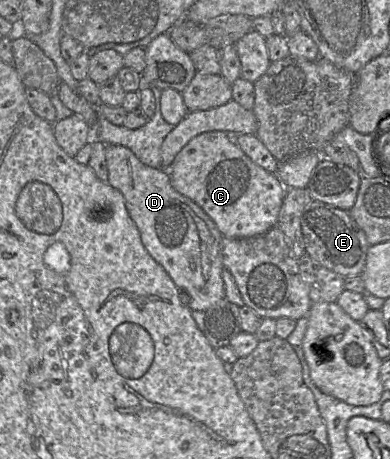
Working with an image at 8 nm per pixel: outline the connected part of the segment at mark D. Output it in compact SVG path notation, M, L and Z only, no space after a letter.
M105 145L107 182L122 193L145 249L181 291L181 302L191 310L204 312L215 306L225 298L225 291L220 252L222 235L213 220L194 201L174 189L167 169L143 164L125 146Z

